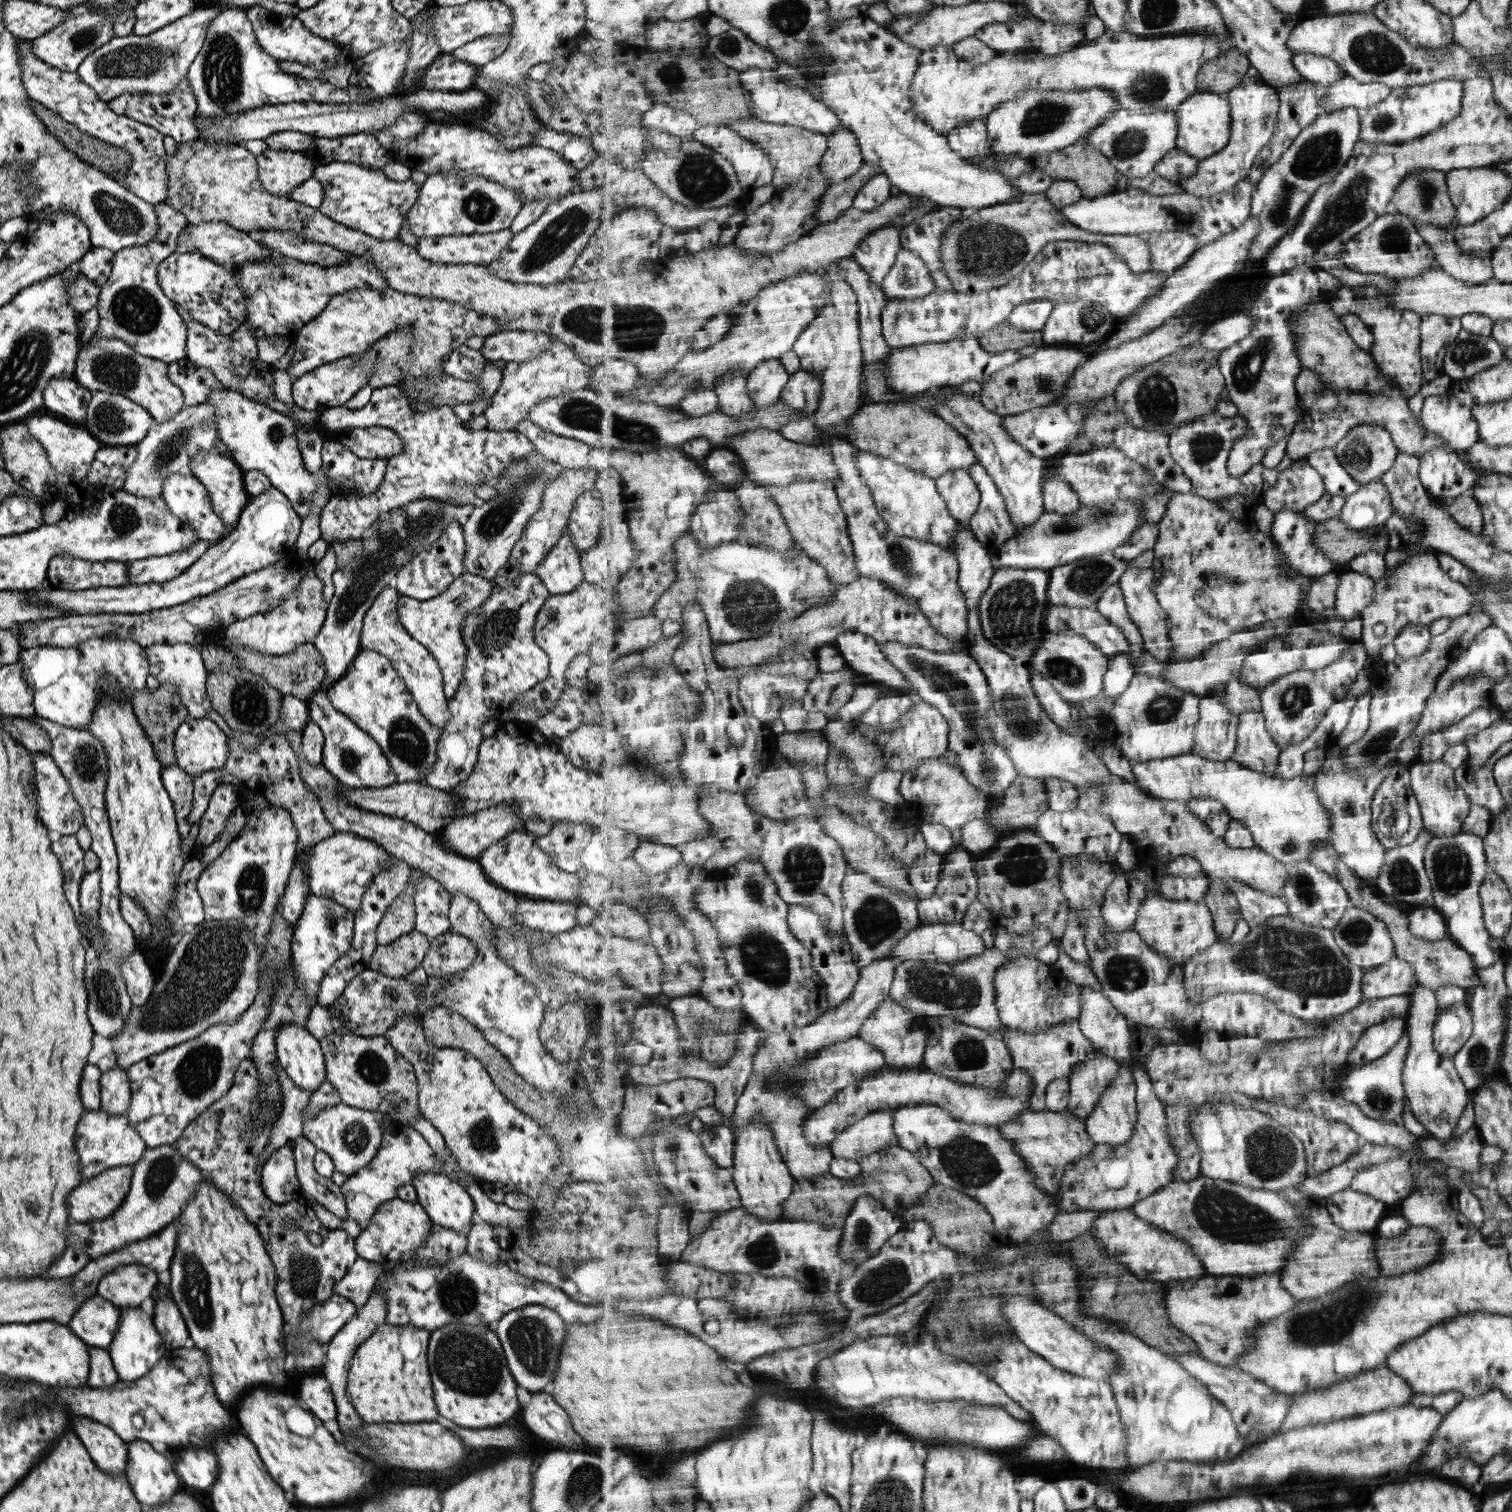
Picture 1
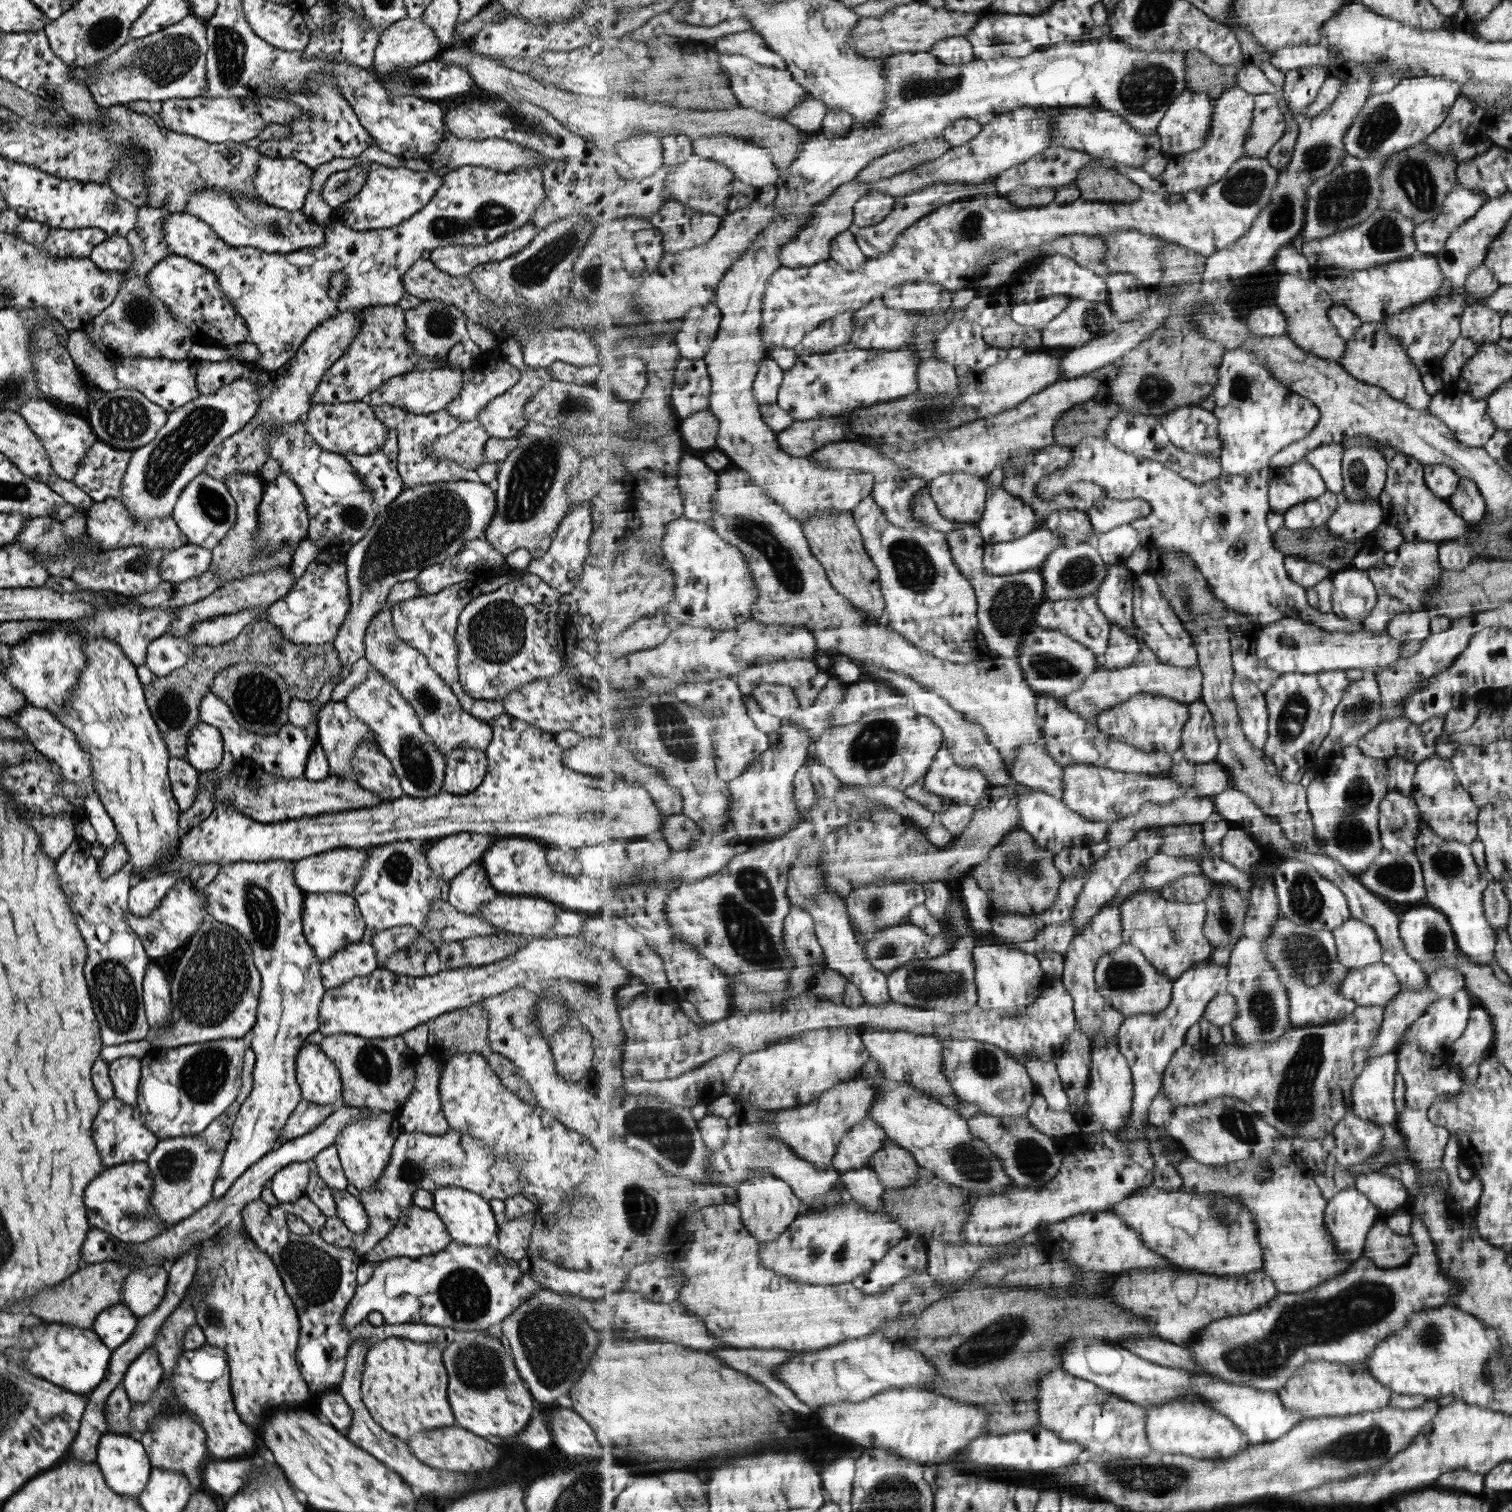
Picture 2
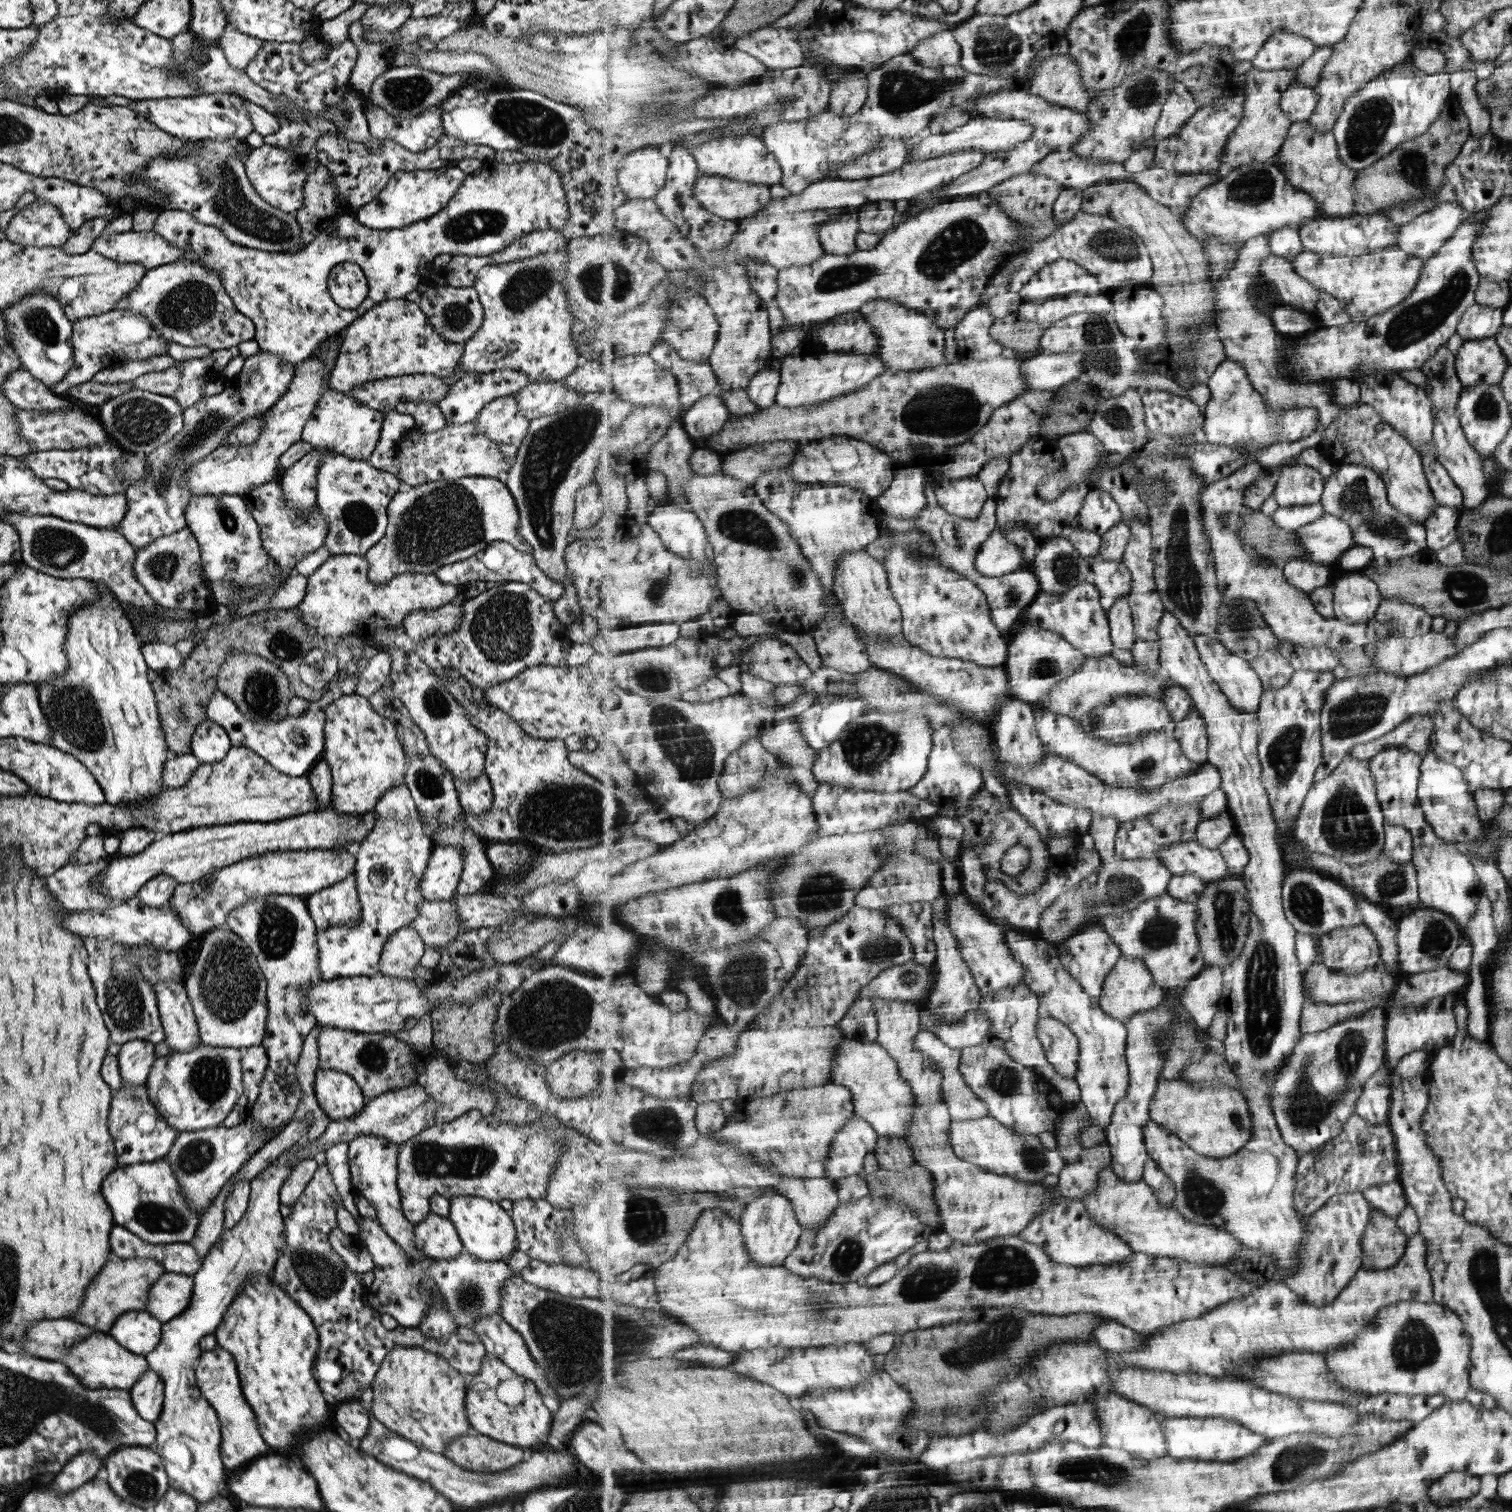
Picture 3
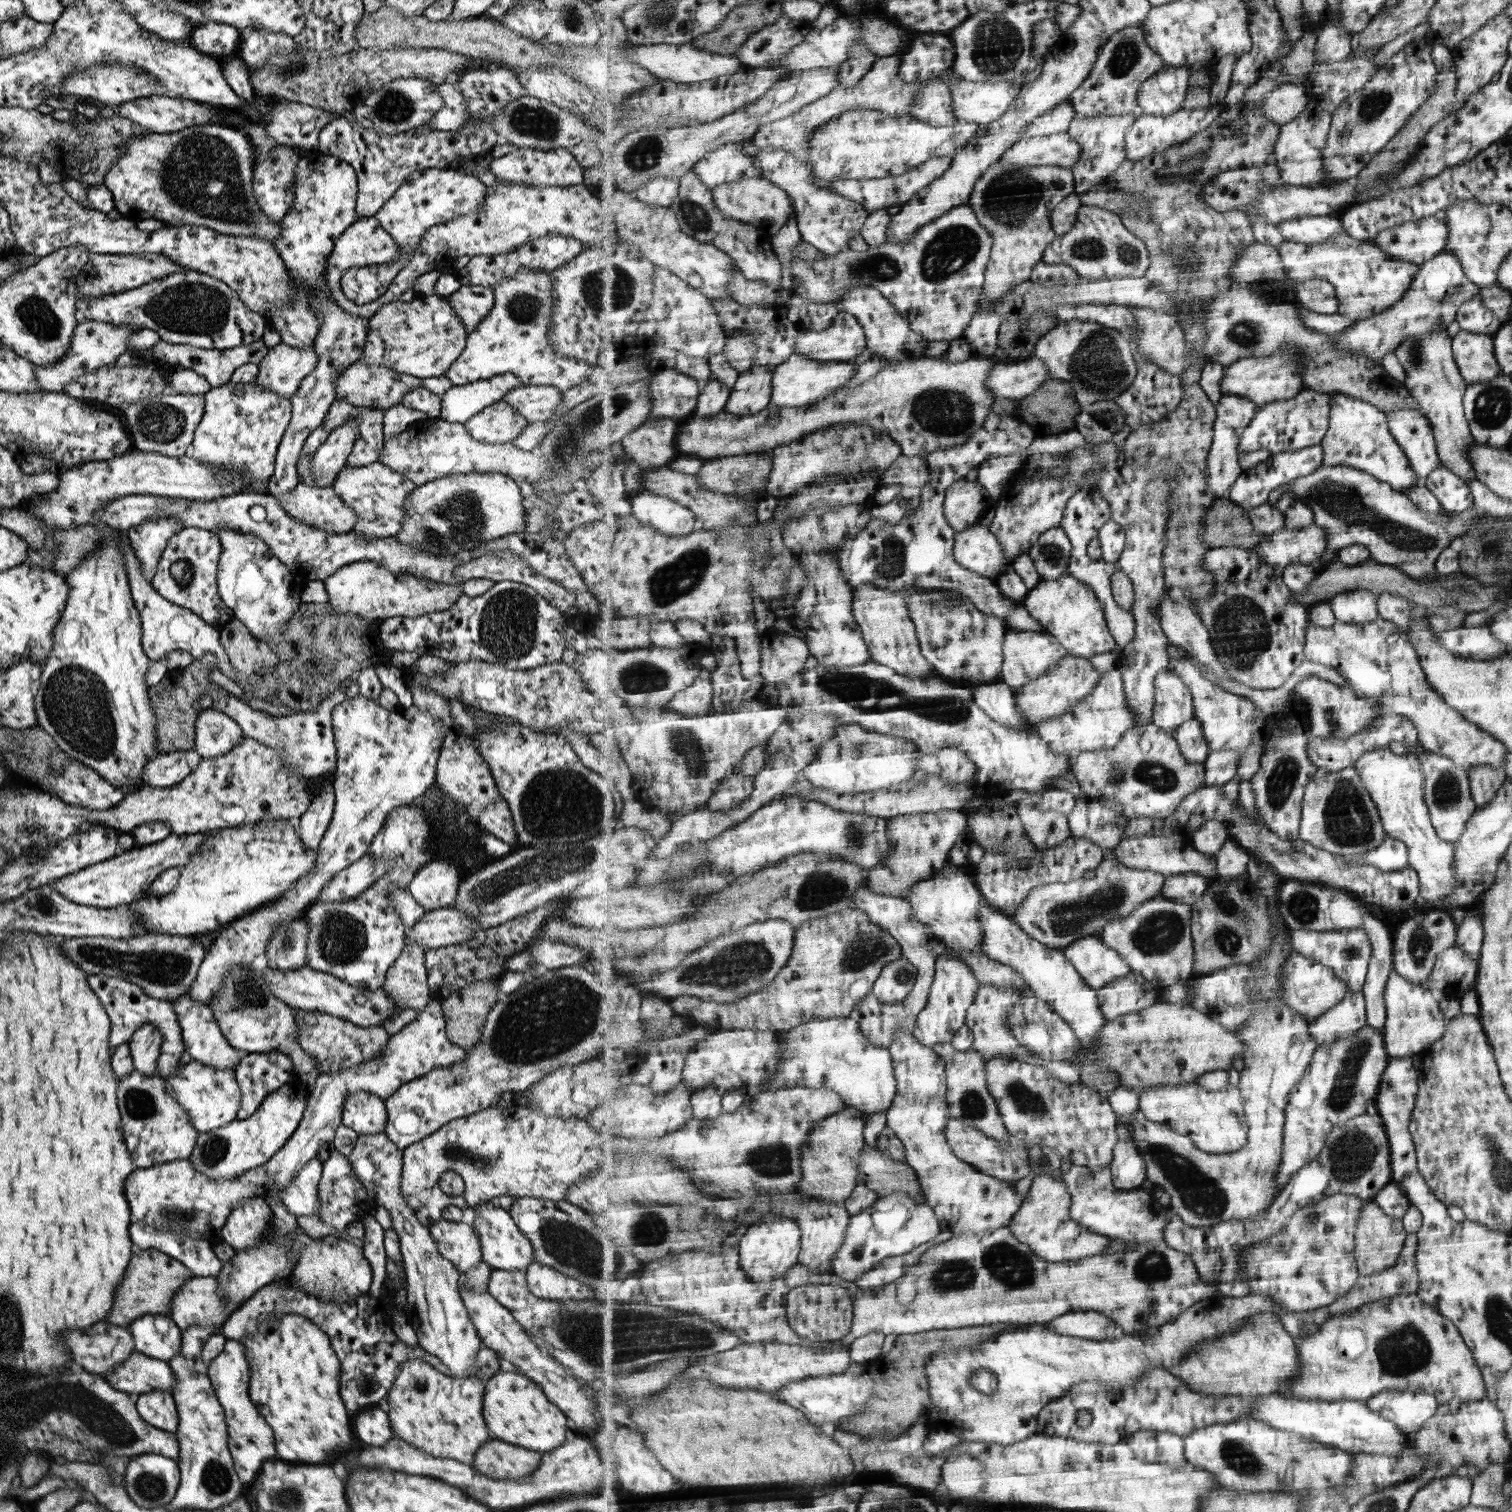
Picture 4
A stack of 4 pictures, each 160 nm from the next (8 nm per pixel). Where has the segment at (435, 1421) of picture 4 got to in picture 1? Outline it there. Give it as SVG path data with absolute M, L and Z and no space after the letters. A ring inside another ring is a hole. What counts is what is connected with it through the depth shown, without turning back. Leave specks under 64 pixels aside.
M381 1323L361 1342L347 1369L346 1395L362 1422L420 1423L437 1421L427 1370L430 1331L415 1325Z

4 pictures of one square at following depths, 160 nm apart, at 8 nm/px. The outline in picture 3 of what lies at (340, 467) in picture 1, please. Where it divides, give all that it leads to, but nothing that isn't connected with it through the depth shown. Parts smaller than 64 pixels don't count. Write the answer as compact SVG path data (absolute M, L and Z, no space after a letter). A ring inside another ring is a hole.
M394 409L384 412L379 438L374 451L366 458L367 464L398 477L396 457L398 444L402 435L413 426L413 417L407 414L399 414Z

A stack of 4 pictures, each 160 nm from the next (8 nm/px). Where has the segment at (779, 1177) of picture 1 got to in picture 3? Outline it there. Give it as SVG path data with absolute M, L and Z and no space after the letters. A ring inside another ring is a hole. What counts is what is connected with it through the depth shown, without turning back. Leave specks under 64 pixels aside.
M771 1187L762 1194L759 1193L754 1201L746 1205L741 1223L746 1247L759 1265L783 1265L786 1258L798 1248L804 1232L802 1223L796 1217L791 1199Z

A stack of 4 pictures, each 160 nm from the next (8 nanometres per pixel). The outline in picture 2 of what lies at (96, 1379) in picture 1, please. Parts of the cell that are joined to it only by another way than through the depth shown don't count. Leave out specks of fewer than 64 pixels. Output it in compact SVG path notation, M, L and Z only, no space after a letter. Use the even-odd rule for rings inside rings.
M116 1384L107 1395L103 1409L103 1416L106 1420L106 1431L109 1431L109 1434L138 1438L134 1437L138 1433L133 1429L133 1425L130 1424L130 1418L128 1417L129 1409L130 1400L122 1384Z

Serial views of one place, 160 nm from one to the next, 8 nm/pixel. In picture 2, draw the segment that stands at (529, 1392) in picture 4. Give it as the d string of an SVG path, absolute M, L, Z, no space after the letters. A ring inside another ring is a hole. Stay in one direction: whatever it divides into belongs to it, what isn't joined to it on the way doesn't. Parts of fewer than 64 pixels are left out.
M457 1332L441 1351L447 1373L446 1397L455 1425L475 1436L511 1438L525 1428L534 1398L518 1375L509 1347L500 1335Z

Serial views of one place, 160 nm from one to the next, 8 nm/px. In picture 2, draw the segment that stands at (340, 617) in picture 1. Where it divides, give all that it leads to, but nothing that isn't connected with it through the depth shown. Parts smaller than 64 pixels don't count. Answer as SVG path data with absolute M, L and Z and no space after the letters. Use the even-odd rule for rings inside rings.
M465 480L415 485L401 492L394 501L389 502L383 508L383 512L375 516L367 534L359 542L355 542L351 550L344 554L349 610L331 642L342 666L351 665L355 660L364 656L362 643L364 630L369 620L385 604L390 588L396 582L411 580L422 568L455 556L461 550L464 541L485 540L486 526L491 522L493 512L495 512L495 491L491 491L481 482Z

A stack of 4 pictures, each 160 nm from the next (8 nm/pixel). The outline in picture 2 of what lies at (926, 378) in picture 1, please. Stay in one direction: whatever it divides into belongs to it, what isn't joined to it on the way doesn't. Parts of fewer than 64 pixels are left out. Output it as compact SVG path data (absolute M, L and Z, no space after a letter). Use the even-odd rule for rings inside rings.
M963 320L951 324L942 333L938 334L938 340L936 342L938 358L953 366L965 364L965 366L975 370L977 373L1005 360L1007 354L1009 354L1007 349L991 346L990 343L986 341L983 331L984 326L977 324L976 322L967 322L966 320ZM802 344L792 349L797 352L797 362L786 371L776 403L797 421L820 420L862 406L892 402L915 393L920 387L918 370L922 360L911 349L880 351L846 347L825 354L811 354Z

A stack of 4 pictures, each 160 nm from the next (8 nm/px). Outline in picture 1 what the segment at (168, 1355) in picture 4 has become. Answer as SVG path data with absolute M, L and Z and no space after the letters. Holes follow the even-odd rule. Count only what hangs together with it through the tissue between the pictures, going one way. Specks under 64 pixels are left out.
M99 1295L87 1297L67 1322L69 1330L88 1347L106 1350L114 1336L120 1312Z

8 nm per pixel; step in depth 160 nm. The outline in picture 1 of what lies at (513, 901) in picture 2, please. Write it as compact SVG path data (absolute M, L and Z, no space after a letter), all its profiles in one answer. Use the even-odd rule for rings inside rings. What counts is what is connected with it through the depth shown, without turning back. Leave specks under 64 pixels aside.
M527 899L517 903L514 917L523 927L543 933L559 934L576 925L576 910L579 905L569 901L543 901Z

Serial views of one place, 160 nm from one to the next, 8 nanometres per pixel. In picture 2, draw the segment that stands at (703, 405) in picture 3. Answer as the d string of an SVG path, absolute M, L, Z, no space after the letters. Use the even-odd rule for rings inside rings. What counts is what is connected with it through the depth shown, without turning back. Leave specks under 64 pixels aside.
M710 409L682 419L679 433L682 435L686 447L708 451L717 449L719 429L720 420Z

